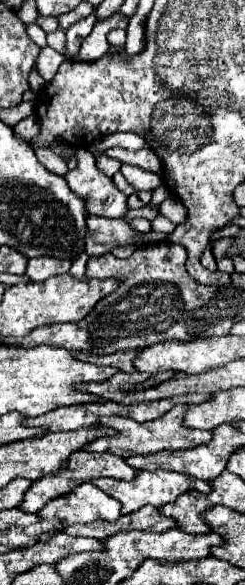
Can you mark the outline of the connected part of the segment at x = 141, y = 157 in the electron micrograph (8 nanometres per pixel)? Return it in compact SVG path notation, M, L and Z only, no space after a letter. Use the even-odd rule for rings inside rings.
M115 147L115 149L109 149L107 155L121 161L121 163L141 167L145 171L153 171L153 173L161 171L161 159L151 149L145 149L145 147L139 149L139 151L127 151L127 149Z

